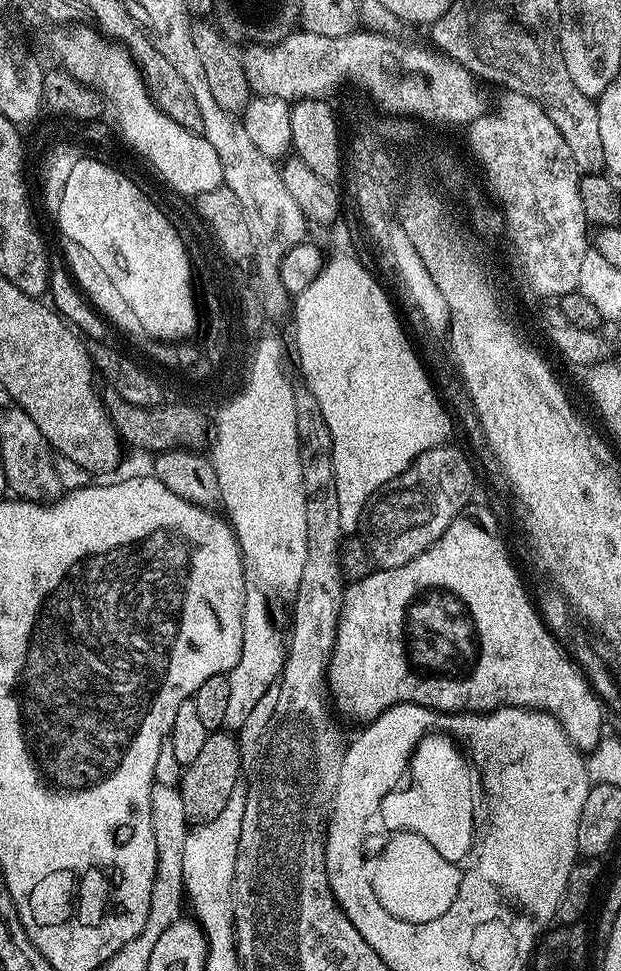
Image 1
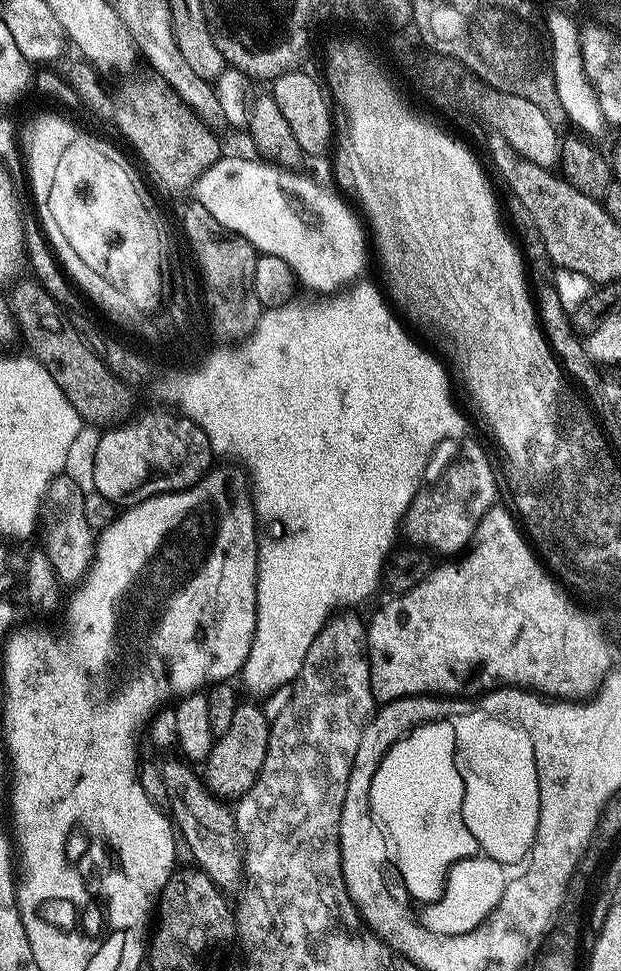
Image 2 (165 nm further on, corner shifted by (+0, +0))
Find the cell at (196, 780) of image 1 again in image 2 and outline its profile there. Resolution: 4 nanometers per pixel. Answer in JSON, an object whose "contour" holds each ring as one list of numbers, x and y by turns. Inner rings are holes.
{"contour":[[241,703,234,710,234,722,230,722,230,730,226,734,215,737,212,749,202,769,202,779,207,789,217,798,232,802,250,790,262,770,262,762,266,762,266,746,268,745,269,717,265,716,263,707]]}

